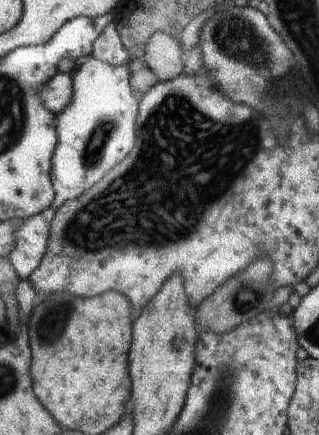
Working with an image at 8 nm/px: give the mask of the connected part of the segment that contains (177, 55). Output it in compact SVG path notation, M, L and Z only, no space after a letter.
M160 31L148 41L144 48L144 59L154 71L160 83L174 80L184 72L184 52L180 39Z

